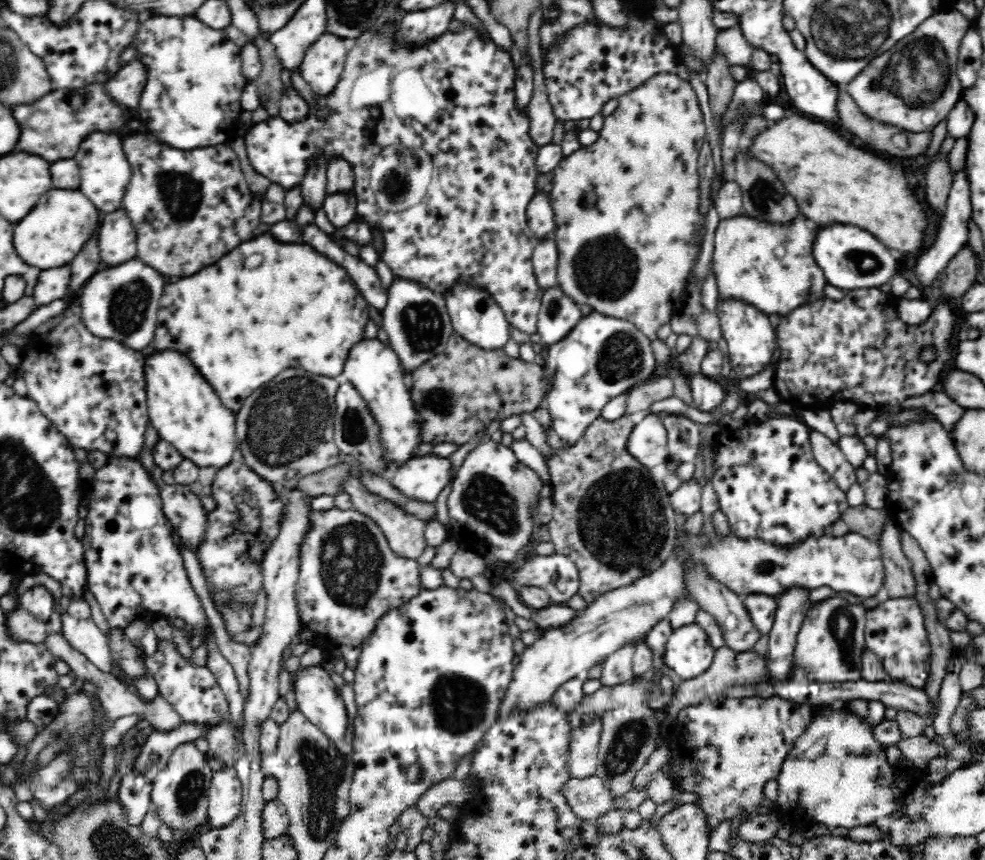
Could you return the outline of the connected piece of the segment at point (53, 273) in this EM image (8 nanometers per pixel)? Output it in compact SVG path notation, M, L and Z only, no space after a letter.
M68 266L42 272L33 288L36 307L50 304L52 300L64 298L66 296L66 284L68 284Z

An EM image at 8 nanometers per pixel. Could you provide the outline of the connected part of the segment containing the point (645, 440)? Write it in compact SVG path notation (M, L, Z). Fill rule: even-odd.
M650 410L640 423L632 427L626 440L627 453L648 469L664 463L668 456L667 428L662 417Z

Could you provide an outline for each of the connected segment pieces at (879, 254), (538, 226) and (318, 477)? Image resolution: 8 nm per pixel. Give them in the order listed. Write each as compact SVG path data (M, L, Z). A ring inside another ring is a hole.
M836 224L836 226L819 227L819 236L814 242L814 257L818 266L822 267L827 283L846 292L880 287L898 270L890 250L870 232L864 232L862 228L856 226Z
M537 191L525 211L528 218L528 227L536 237L541 240L553 234L557 225L549 194Z
M347 463L324 468L323 471L313 472L298 479L294 489L312 497L320 494L332 496L340 491L339 484L346 475L350 475L350 469Z

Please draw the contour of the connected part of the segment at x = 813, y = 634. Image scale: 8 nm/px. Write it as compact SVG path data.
M830 597L814 602L800 627L794 659L805 670L805 680L812 683L856 682L862 670L862 652L866 648L864 637L865 614L863 605L848 603L841 597Z

